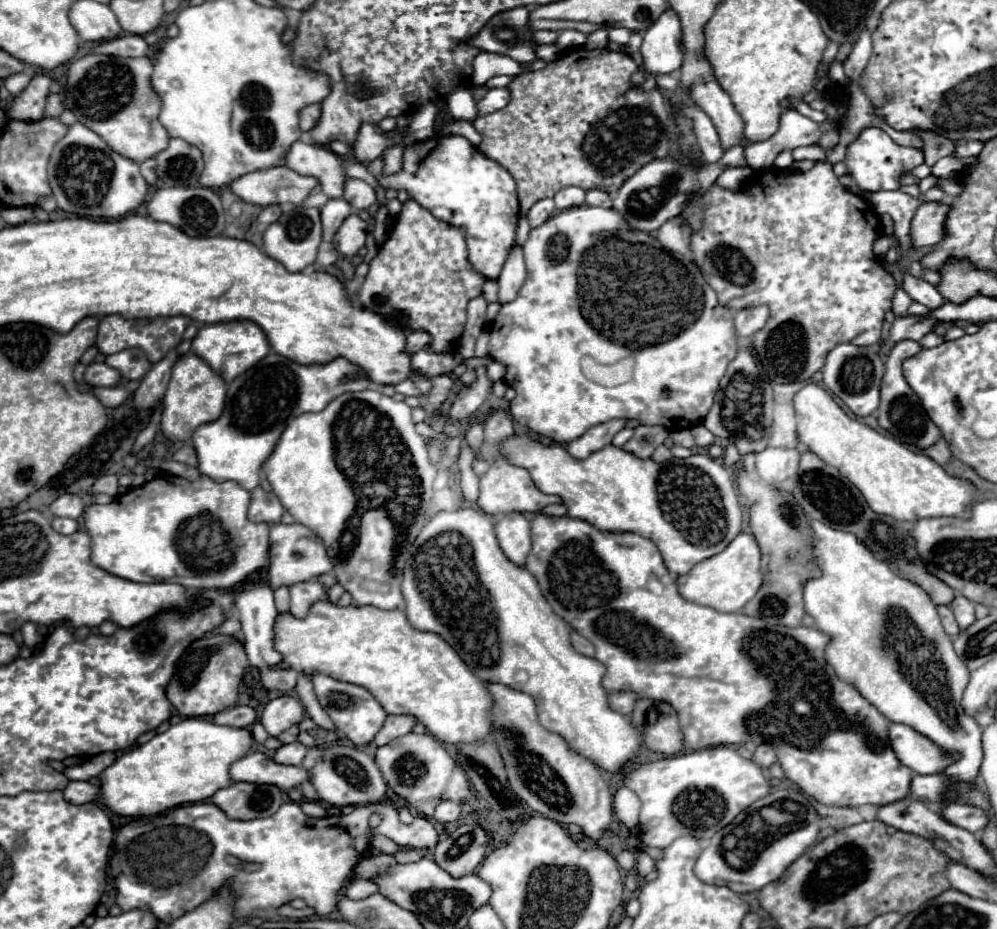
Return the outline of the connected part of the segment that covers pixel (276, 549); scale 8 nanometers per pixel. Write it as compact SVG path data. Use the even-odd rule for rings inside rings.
M292 523L292 525L274 525L270 529L270 571L268 571L268 583L272 589L280 587L280 585L294 585L300 581L310 581L316 579L324 573L330 573L334 569L334 565L330 563L330 555L322 543L322 539L318 539L318 535L314 535L314 531L310 531L308 527L300 525L300 523Z

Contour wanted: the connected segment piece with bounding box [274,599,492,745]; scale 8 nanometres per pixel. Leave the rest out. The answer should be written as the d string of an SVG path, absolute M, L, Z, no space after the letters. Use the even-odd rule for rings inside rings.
M320 599L310 607L304 619L292 613L278 613L274 623L274 649L282 655L282 663L276 665L278 669L294 669L308 679L318 671L332 679L366 687L378 703L382 703L386 713L414 715L438 741L458 745L490 737L492 725L488 709L492 705L492 695L486 683L462 663L460 655L440 635L410 627L404 611L384 611L370 605L340 607L328 599Z

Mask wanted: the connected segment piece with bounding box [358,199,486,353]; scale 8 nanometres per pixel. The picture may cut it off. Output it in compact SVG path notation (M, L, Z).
M408 199L402 207L402 211L396 217L396 223L386 239L386 243L380 247L378 255L370 261L370 269L366 275L366 283L358 291L358 299L366 309L372 309L380 315L390 313L404 313L404 323L410 331L428 331L432 335L432 351L454 351L456 343L462 335L464 323L466 323L466 305L470 299L478 297L482 293L486 277L474 271L466 257L466 243L464 233L448 223L438 221L430 211L426 211L416 201Z

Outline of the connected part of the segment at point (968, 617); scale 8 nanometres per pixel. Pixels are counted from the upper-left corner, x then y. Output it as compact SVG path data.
M956 595L954 601L948 607L954 611L960 629L966 629L966 627L970 627L976 621L976 617L974 617L974 603L970 599L966 599L964 595Z

